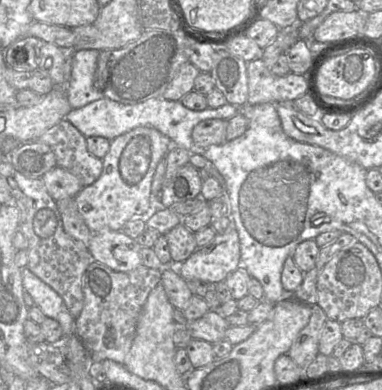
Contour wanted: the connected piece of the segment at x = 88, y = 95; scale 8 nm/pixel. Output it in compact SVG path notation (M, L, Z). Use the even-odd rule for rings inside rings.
M71 50L71 76L68 80L68 101L72 109L81 108L104 98L94 87L94 74L100 51Z

